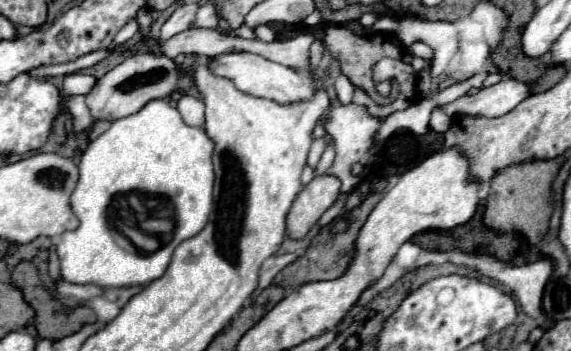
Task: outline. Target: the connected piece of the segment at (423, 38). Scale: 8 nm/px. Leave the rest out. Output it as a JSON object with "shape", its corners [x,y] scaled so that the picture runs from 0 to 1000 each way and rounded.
{"shape":[[[706,51],[695,108],[716,137],[727,120],[741,120],[758,137],[762,182],[755,188],[755,217],[765,222],[800,148],[800,103],[793,103],[790,63],[748,63],[734,51]]]}

